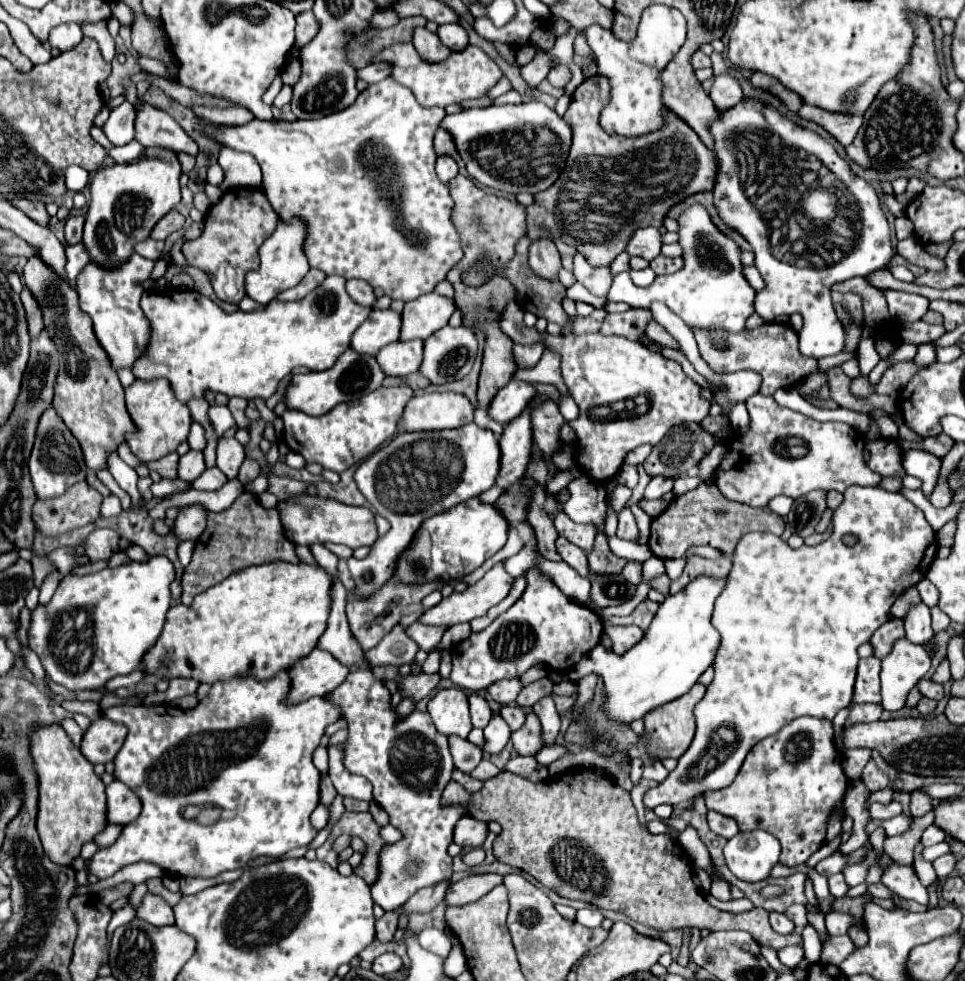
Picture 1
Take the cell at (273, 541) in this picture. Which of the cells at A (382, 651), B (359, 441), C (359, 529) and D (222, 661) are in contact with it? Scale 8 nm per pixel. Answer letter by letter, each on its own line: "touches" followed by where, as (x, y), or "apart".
A: apart
B: apart
C: touches (282, 527)
D: touches (236, 572)

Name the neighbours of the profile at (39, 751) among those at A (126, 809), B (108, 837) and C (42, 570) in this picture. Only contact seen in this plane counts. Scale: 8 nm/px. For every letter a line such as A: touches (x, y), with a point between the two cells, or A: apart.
A: touches (105, 805)
B: touches (98, 832)
C: apart

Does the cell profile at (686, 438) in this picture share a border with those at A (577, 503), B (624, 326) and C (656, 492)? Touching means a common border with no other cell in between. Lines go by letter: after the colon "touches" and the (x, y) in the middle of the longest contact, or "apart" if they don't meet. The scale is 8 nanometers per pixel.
A: apart
B: apart
C: touches (661, 475)

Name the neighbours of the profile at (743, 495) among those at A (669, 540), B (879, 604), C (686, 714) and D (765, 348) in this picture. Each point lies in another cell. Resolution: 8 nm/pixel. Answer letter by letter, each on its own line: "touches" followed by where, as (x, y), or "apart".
A: touches (734, 500)
B: touches (860, 485)
C: apart
D: touches (764, 394)

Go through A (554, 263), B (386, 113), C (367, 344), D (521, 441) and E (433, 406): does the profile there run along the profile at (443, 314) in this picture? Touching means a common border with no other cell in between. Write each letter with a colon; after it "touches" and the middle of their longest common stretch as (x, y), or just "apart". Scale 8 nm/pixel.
A: apart
B: touches (419, 296)
C: touches (400, 326)
D: apart
E: apart

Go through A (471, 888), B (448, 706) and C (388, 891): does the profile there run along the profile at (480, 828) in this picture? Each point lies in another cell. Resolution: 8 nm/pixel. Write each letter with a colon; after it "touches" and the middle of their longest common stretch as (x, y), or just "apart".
A: apart
B: apart
C: touches (455, 827)

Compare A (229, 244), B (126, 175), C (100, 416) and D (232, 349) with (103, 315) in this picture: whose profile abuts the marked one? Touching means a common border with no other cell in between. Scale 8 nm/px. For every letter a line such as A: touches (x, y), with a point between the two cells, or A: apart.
A: apart
B: touches (115, 267)
C: touches (93, 330)
D: touches (150, 329)

